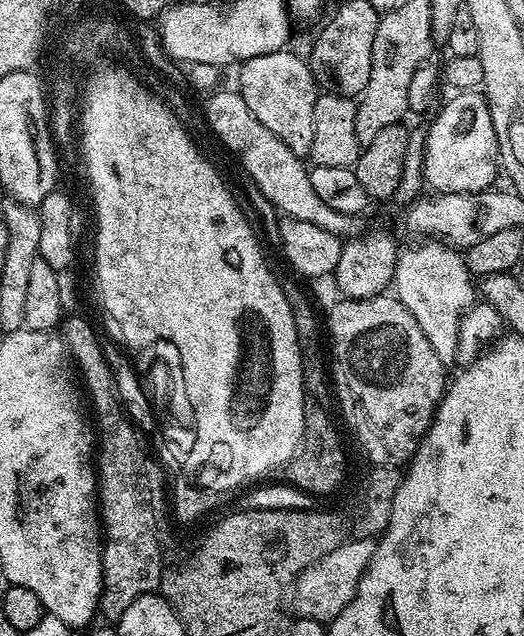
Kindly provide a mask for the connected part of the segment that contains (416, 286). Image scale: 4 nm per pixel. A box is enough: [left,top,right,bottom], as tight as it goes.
[392,242,476,366]

